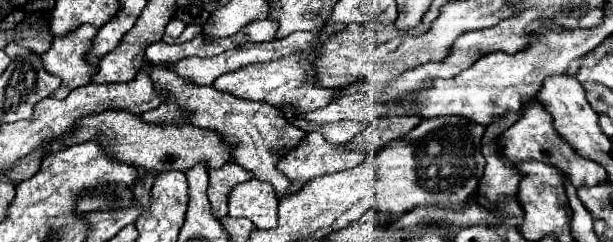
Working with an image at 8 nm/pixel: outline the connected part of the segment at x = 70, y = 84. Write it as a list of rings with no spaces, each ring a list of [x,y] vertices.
[[[89,24],[79,26],[75,32],[59,38],[55,36],[49,52],[39,54],[47,72],[61,78],[61,88],[51,94],[51,98],[63,100],[75,88],[91,82],[91,76],[97,72],[97,66],[89,66],[85,62],[85,50],[89,50],[89,42],[93,40],[97,30]]]

